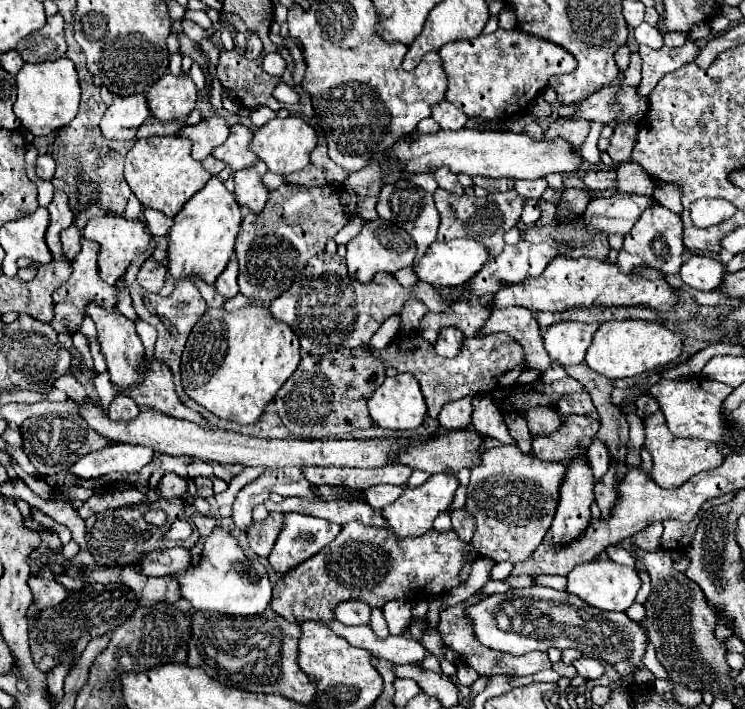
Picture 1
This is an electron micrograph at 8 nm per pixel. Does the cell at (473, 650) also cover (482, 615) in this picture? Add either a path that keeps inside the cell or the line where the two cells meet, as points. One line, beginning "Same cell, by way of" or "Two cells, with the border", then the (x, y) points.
Two cells, with the border (484, 596), (479, 601), (466, 606), (465, 609), (465, 615), (471, 622), (474, 636), (480, 644), (490, 648), (490, 650), (507, 652), (513, 655)

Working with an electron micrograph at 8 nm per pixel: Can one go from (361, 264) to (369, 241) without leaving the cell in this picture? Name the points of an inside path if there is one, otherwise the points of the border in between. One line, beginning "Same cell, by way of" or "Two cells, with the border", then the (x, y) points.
Same cell, by way of (365, 253)

